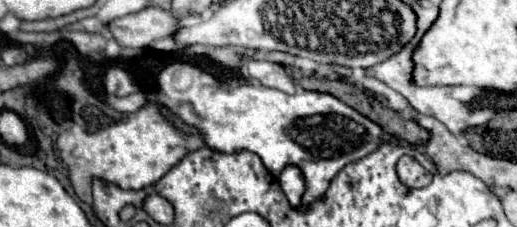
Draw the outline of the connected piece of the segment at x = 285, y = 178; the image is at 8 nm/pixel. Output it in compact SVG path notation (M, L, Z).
M287 166L281 174L279 174L279 184L285 192L285 196L289 198L289 202L293 206L297 206L301 202L301 196L303 196L303 174L299 172L299 168L295 166Z

